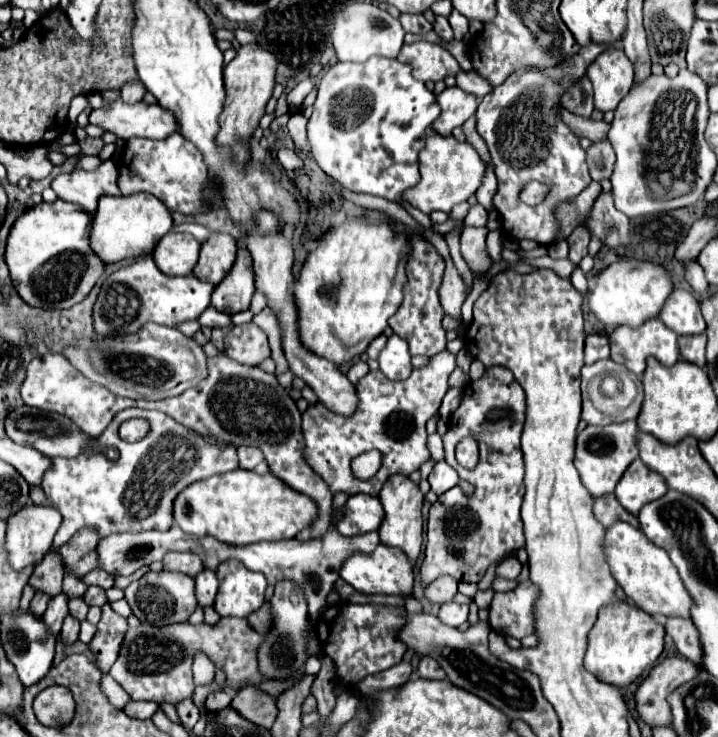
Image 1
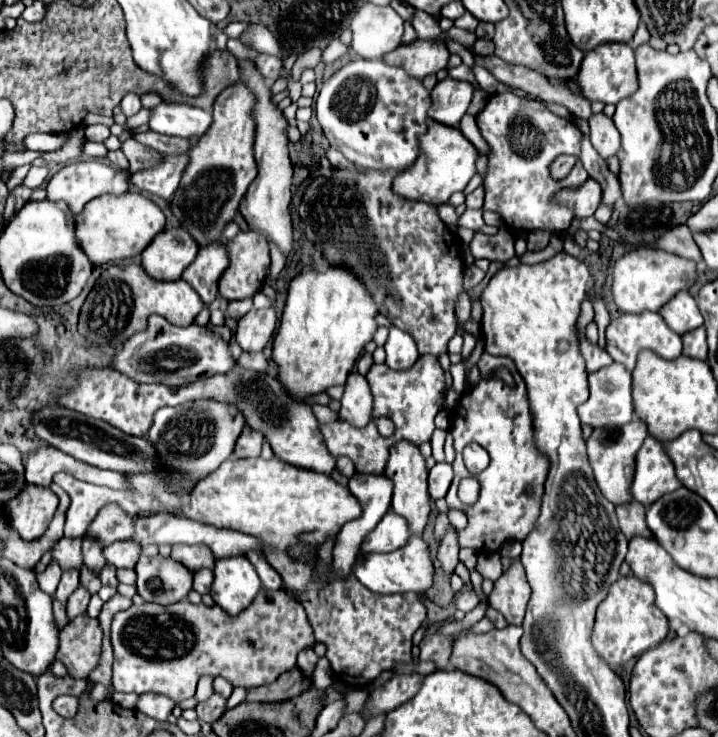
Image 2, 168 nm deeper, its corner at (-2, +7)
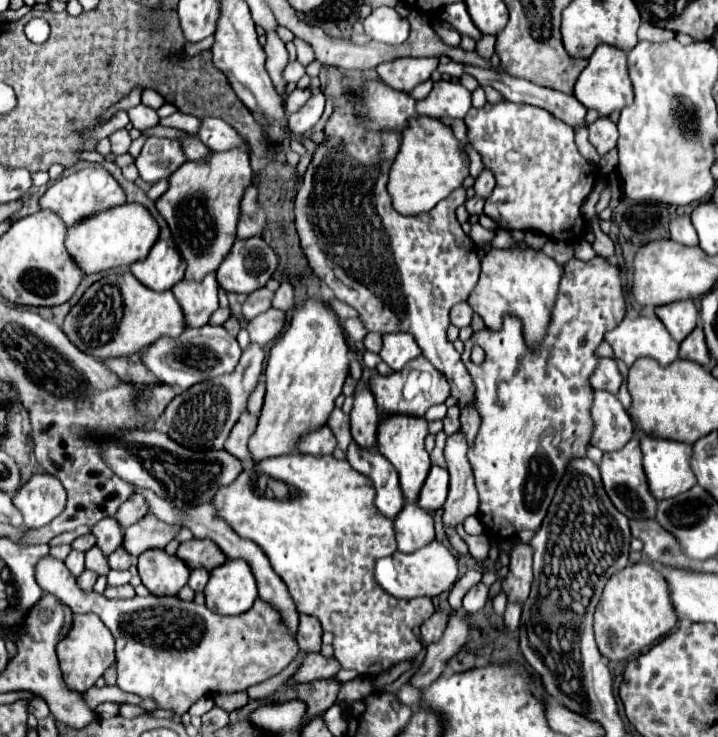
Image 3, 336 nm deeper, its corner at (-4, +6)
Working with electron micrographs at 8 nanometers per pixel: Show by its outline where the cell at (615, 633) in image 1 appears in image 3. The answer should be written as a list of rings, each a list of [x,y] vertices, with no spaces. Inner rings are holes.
[[[634,563],[612,575],[606,583],[594,615],[594,633],[600,653],[610,661],[624,661],[634,653],[648,649],[658,637],[670,633],[676,625],[676,613],[660,571],[650,563]]]

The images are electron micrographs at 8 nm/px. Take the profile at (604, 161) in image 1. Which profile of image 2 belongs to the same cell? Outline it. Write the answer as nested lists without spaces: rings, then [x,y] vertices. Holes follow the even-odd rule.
[[[592,114],[590,120],[590,140],[592,146],[598,150],[602,158],[614,156],[620,148],[620,134],[614,126],[614,120],[608,118],[606,114]]]

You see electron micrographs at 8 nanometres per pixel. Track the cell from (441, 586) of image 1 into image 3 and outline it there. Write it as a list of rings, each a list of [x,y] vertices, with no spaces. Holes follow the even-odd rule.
[[[460,431],[448,437],[444,455],[450,473],[450,493],[442,507],[444,511],[442,521],[444,527],[452,527],[452,529],[462,525],[466,517],[478,511],[478,493],[474,487],[474,477],[472,477],[470,463],[466,459],[466,451],[468,451],[468,443]]]

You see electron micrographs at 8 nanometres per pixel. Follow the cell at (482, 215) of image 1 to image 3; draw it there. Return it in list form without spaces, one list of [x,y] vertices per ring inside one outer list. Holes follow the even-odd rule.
[[[484,169],[480,173],[480,177],[476,179],[476,183],[474,183],[474,191],[476,191],[478,197],[488,199],[490,193],[492,193],[492,189],[494,189],[494,177],[492,177],[492,173],[488,169]]]

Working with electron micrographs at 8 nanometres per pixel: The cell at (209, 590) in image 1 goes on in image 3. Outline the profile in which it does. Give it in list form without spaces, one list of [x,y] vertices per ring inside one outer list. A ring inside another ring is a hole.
[[[194,569],[194,571],[190,573],[188,585],[190,585],[194,591],[204,591],[208,579],[210,579],[210,573],[208,573],[208,571],[204,571],[204,569]]]

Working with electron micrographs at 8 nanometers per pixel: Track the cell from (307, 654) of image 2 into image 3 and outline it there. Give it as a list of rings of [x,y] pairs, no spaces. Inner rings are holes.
[[[300,615],[298,625],[298,645],[304,653],[320,653],[322,645],[322,627],[320,623],[310,615]]]

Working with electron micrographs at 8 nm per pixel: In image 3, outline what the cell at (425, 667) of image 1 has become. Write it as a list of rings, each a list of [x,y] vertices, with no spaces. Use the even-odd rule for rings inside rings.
[[[436,611],[428,621],[422,623],[420,631],[422,631],[422,641],[426,645],[440,641],[440,637],[444,635],[444,629],[448,625],[448,613],[446,611]]]

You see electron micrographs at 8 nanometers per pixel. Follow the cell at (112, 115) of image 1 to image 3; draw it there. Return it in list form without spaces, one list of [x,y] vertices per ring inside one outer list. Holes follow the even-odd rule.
[[[202,117],[198,137],[212,151],[228,151],[232,147],[244,147],[244,139],[222,119]]]

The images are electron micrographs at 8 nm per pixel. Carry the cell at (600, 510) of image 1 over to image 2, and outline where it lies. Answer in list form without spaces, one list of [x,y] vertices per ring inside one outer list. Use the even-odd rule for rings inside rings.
[[[630,502],[624,506],[616,506],[616,514],[620,520],[620,528],[628,538],[634,538],[634,536],[654,538],[650,528],[646,526],[646,508],[642,504]]]

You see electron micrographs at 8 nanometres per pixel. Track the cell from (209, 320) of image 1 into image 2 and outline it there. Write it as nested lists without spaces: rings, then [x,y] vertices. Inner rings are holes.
[[[246,298],[246,300],[236,300],[236,302],[230,302],[228,304],[228,316],[232,316],[232,318],[242,318],[246,312],[250,312],[252,310],[252,298]]]

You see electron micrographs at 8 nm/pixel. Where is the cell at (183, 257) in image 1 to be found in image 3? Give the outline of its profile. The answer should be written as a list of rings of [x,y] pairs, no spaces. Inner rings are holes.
[[[160,239],[150,249],[148,257],[144,261],[136,261],[130,269],[146,287],[166,291],[184,279],[186,265],[180,251],[176,249],[176,243]]]

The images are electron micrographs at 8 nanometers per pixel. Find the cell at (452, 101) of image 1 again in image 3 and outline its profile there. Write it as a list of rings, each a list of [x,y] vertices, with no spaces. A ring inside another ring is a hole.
[[[436,81],[426,99],[416,103],[418,115],[428,115],[434,119],[452,117],[464,119],[472,107],[472,93],[458,81]]]

